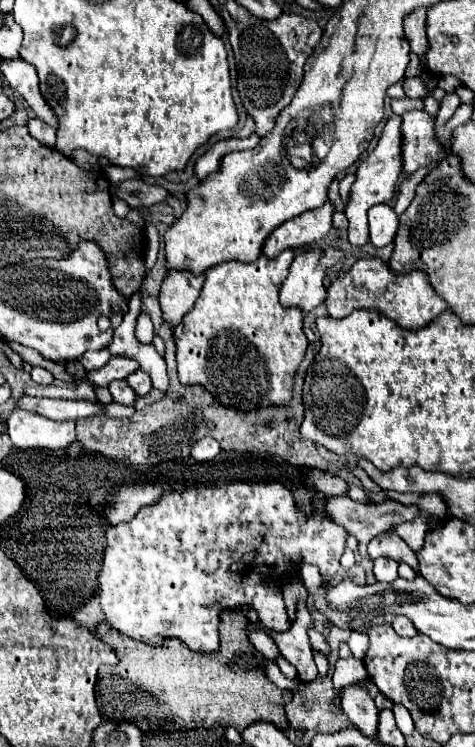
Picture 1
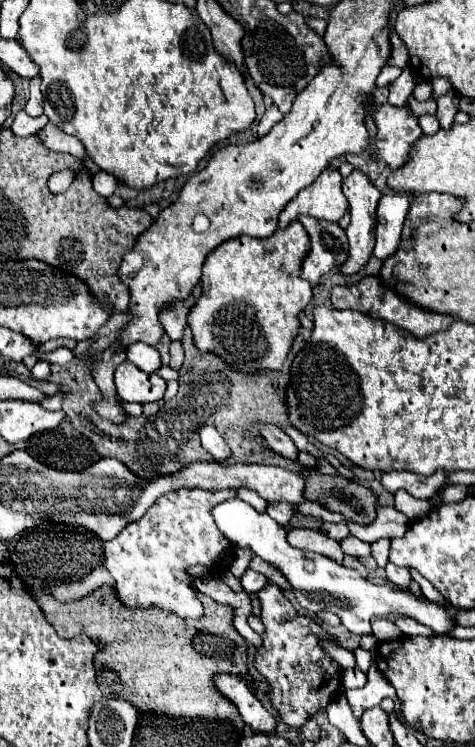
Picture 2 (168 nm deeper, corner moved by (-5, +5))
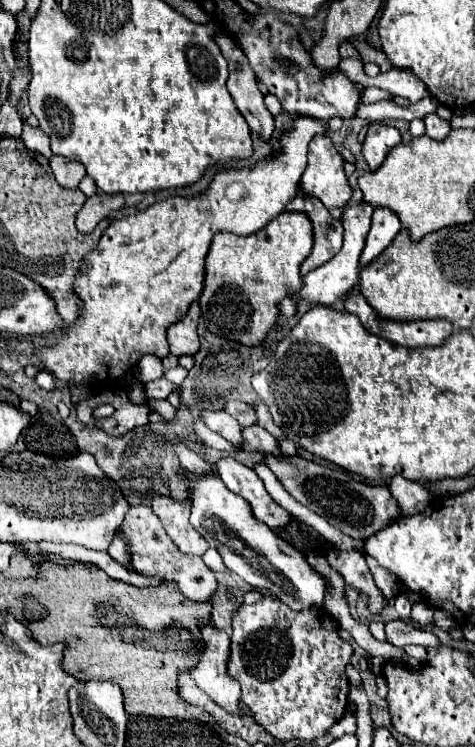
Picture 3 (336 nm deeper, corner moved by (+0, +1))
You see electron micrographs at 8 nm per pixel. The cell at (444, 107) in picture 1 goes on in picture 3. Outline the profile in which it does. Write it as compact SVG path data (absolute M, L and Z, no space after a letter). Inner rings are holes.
M436 113L426 115L424 123L426 123L426 135L432 137L432 139L438 139L440 141L440 139L444 139L450 133L450 123L446 119L438 117Z

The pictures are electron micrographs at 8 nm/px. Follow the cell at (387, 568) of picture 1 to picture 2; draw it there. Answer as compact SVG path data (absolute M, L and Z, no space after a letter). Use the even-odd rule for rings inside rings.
M387 565L385 567L385 571L387 571L387 579L389 581L395 581L395 583L399 583L399 587L403 587L403 589L409 589L409 583L411 583L411 573L407 571L407 569L395 569L393 565Z

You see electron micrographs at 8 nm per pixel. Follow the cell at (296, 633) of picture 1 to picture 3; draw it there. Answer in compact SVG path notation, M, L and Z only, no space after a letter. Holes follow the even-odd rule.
M208 549L206 553L204 553L204 563L206 563L206 567L208 569L212 569L214 573L230 573L230 569L224 565L224 561L222 561L222 557L220 557L220 553L216 551L216 549Z

